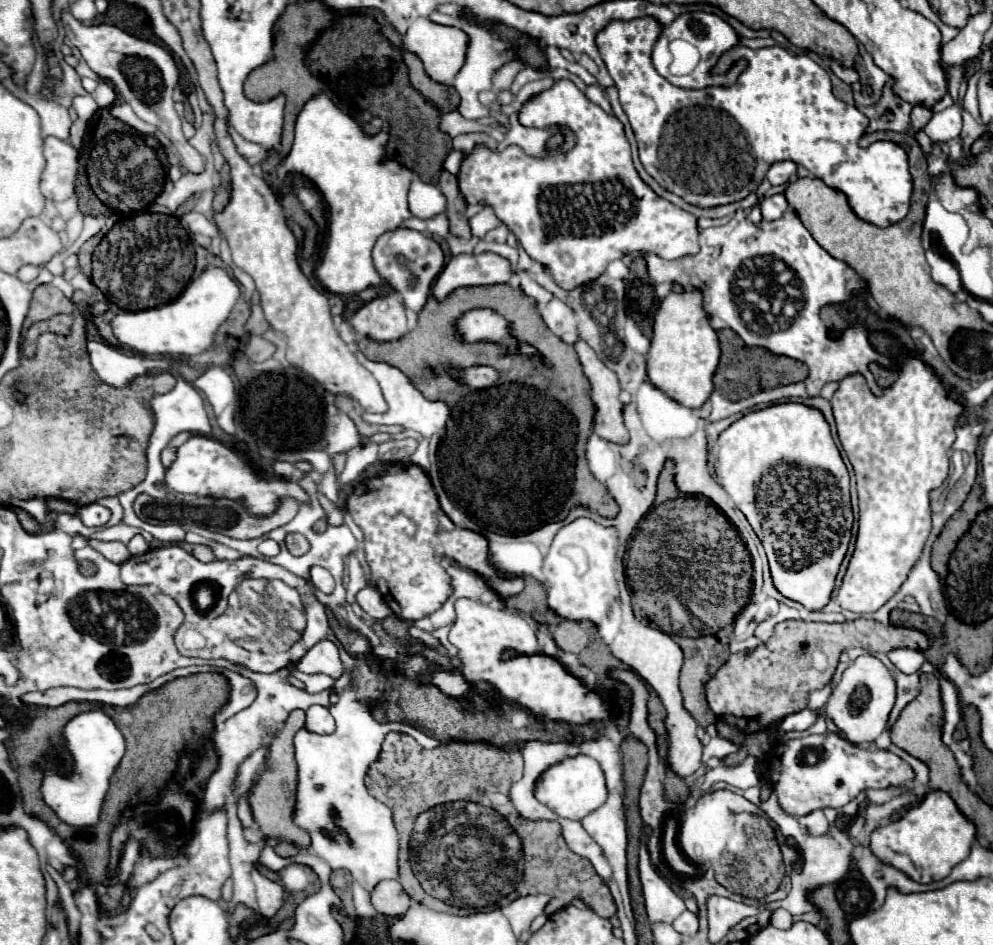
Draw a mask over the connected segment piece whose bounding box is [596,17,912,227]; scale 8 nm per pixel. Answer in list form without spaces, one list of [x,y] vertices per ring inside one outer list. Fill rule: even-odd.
[[[650,17],[632,21],[612,21],[606,25],[604,31],[598,33],[596,43],[608,67],[608,73],[612,75],[620,93],[622,109],[626,111],[634,129],[640,161],[644,169],[666,191],[672,191],[684,201],[700,207],[714,207],[740,201],[746,195],[750,195],[750,191],[756,191],[772,163],[790,159],[794,163],[804,165],[826,185],[842,191],[848,197],[852,211],[860,219],[878,227],[888,227],[894,221],[902,221],[906,217],[912,195],[912,175],[908,171],[906,151],[892,141],[876,141],[868,149],[860,149],[858,141],[868,125],[866,115],[862,115],[854,105],[846,105],[844,101],[832,95],[830,77],[816,61],[812,61],[808,55],[788,53],[778,45],[764,49],[748,49],[738,45],[724,53],[714,67],[716,73],[728,73],[740,59],[746,57],[748,65],[738,75],[734,85],[690,91],[668,83],[654,69],[650,53],[660,31],[662,25],[658,21],[652,21]]]

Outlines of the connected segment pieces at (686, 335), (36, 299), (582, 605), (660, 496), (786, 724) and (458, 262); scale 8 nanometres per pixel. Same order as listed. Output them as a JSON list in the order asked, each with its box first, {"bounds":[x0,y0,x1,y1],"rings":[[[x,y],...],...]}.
[{"bounds":[646,287,718,409],"rings":[[[696,287],[692,291],[684,289],[668,293],[656,311],[652,345],[646,359],[648,379],[652,385],[662,389],[672,399],[696,409],[712,393],[712,375],[716,371],[718,359],[718,335],[708,321],[702,289]]]},{"bounds":[24,285,70,327],"rings":[[[52,285],[36,287],[24,327],[30,327],[32,323],[42,321],[42,319],[50,319],[56,313],[68,313],[68,303],[70,301],[56,287],[52,287]]]},{"bounds":[542,517,618,623],"rings":[[[578,517],[556,533],[542,567],[544,585],[548,589],[548,605],[556,615],[574,621],[600,623],[600,619],[608,613],[610,603],[618,597],[614,577],[616,539],[616,527],[604,527],[588,517]]]},{"bounds":[654,461,680,505],"rings":[[[666,461],[660,477],[658,477],[658,491],[656,491],[656,501],[654,505],[660,505],[668,499],[676,499],[680,495],[680,489],[674,483],[674,461]]]},{"bounds":[780,709,818,733],"rings":[[[804,709],[804,711],[792,713],[792,715],[788,715],[788,717],[782,719],[782,723],[780,723],[780,733],[792,731],[792,729],[804,731],[804,729],[808,729],[808,727],[816,721],[816,715],[818,715],[818,711],[812,711],[812,709]]]},{"bounds":[432,253,514,301],"rings":[[[496,253],[456,255],[438,275],[432,293],[438,301],[442,301],[454,289],[464,287],[464,285],[508,283],[512,273],[514,271],[510,267],[510,261]]]}]

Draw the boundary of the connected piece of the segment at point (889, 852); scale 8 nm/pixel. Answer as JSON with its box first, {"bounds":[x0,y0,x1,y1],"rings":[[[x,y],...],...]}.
{"bounds":[870,791,976,883],"rings":[[[930,791],[918,807],[908,809],[900,821],[878,827],[870,837],[872,851],[920,883],[944,879],[954,865],[968,857],[976,839],[976,825],[966,819],[952,797],[944,791]]]}

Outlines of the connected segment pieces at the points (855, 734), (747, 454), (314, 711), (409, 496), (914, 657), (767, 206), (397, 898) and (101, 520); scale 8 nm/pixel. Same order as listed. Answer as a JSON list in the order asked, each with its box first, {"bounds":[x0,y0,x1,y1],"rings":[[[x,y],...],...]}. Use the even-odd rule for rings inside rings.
[{"bounds":[826,655,896,743],"rings":[[[860,655],[844,671],[842,681],[834,687],[830,701],[826,703],[826,717],[830,717],[846,739],[852,743],[874,743],[886,729],[888,715],[896,701],[896,681],[888,667],[874,655]]]},{"bounds":[718,403,852,609],"rings":[[[776,403],[752,411],[720,433],[718,459],[724,489],[746,515],[766,549],[776,589],[784,597],[802,603],[806,609],[822,609],[830,601],[852,529],[848,471],[822,411],[804,403]]]},{"bounds":[306,705,334,733],"rings":[[[314,705],[306,711],[306,729],[314,733],[332,733],[334,731],[334,717],[330,715],[328,707]]]},{"bounds":[346,463,486,621],"rings":[[[392,463],[380,475],[360,481],[354,493],[346,509],[364,531],[364,551],[372,583],[384,601],[404,621],[416,621],[440,609],[452,593],[450,575],[442,567],[442,559],[450,553],[460,553],[460,547],[468,547],[466,543],[486,543],[486,539],[468,529],[440,529],[436,517],[436,511],[440,511],[438,497],[426,471],[418,465]]]},{"bounds":[888,649,926,673],"rings":[[[894,649],[888,653],[888,659],[896,665],[896,669],[900,669],[904,673],[916,673],[922,667],[922,663],[926,661],[924,653],[916,651],[916,649]]]},{"bounds":[760,193,788,221],"rings":[[[782,193],[778,195],[772,195],[772,197],[766,197],[762,203],[760,203],[760,209],[762,209],[762,217],[772,221],[776,217],[780,217],[786,209],[788,209],[788,201]]]},{"bounds":[372,881,412,917],"rings":[[[382,881],[372,891],[372,903],[378,913],[390,915],[390,917],[400,917],[408,911],[412,899],[398,881]]]},{"bounds":[80,503,110,527],"rings":[[[90,503],[90,505],[80,507],[80,519],[84,521],[86,527],[100,527],[110,521],[110,509],[98,503]]]}]

